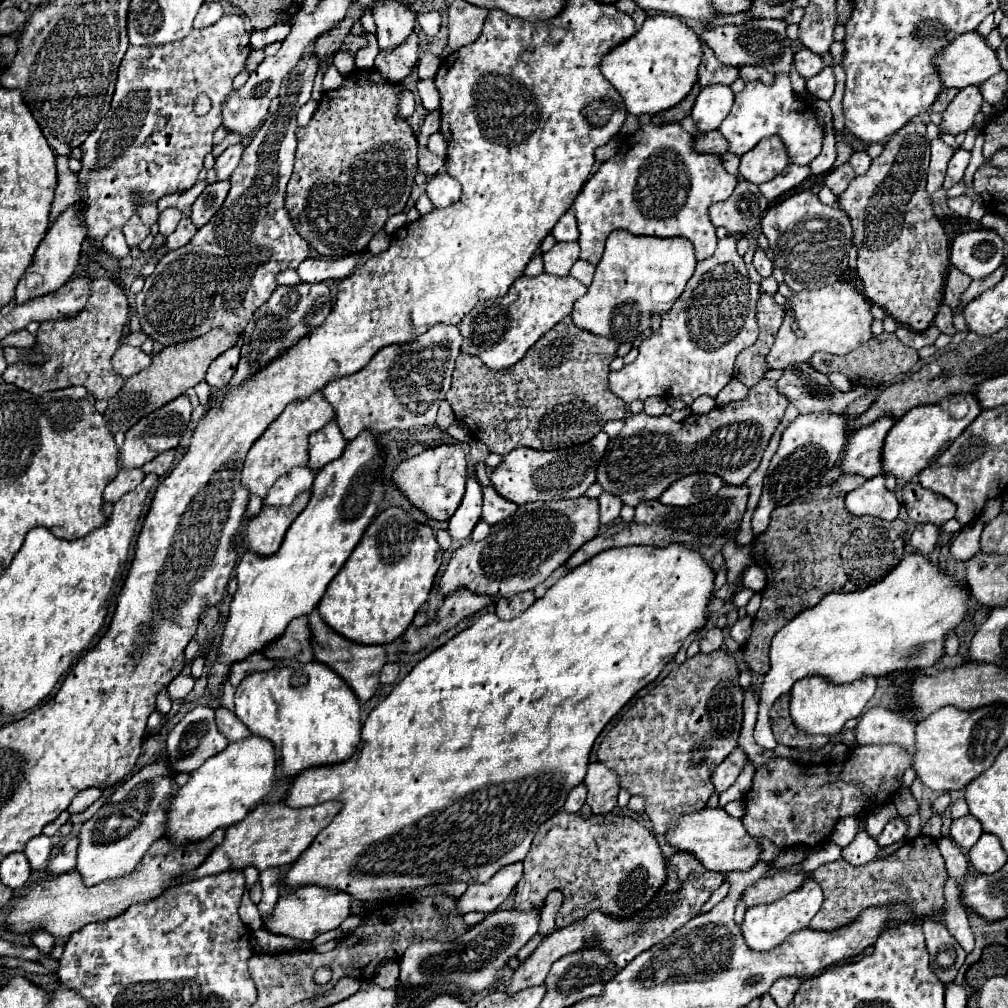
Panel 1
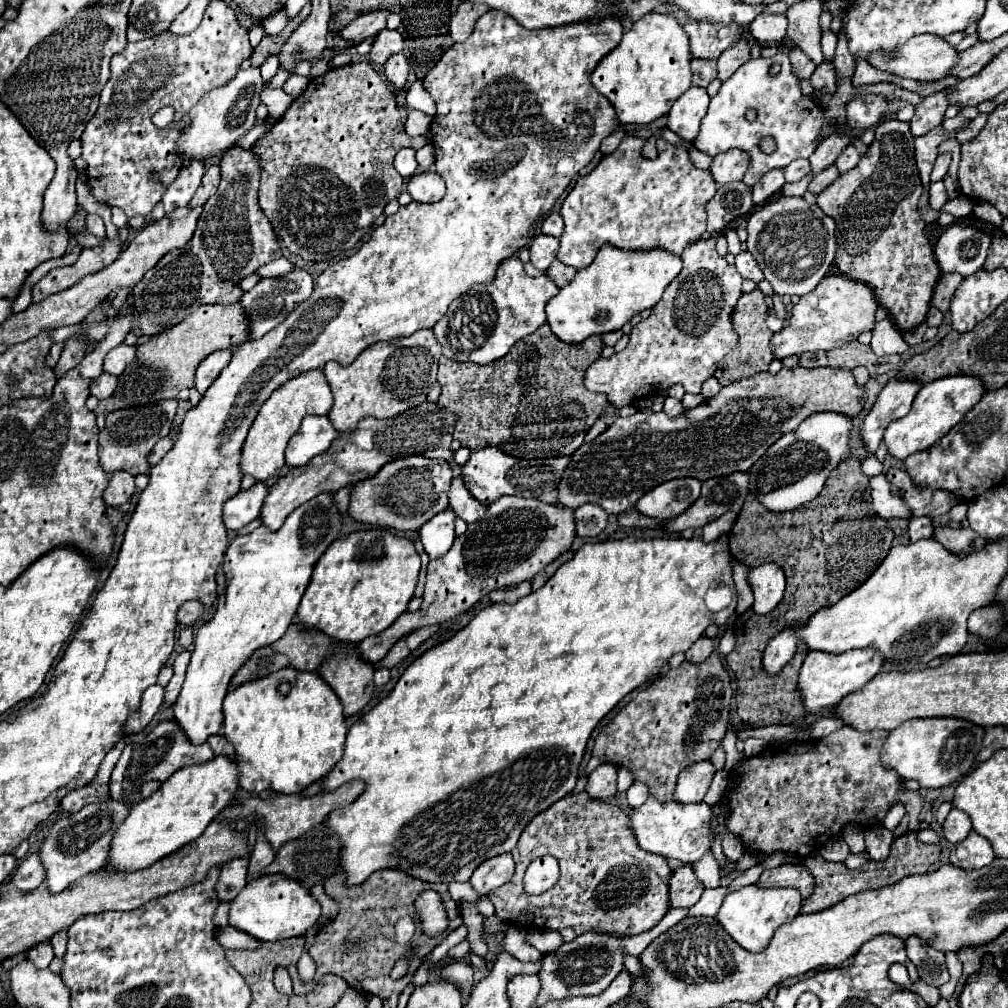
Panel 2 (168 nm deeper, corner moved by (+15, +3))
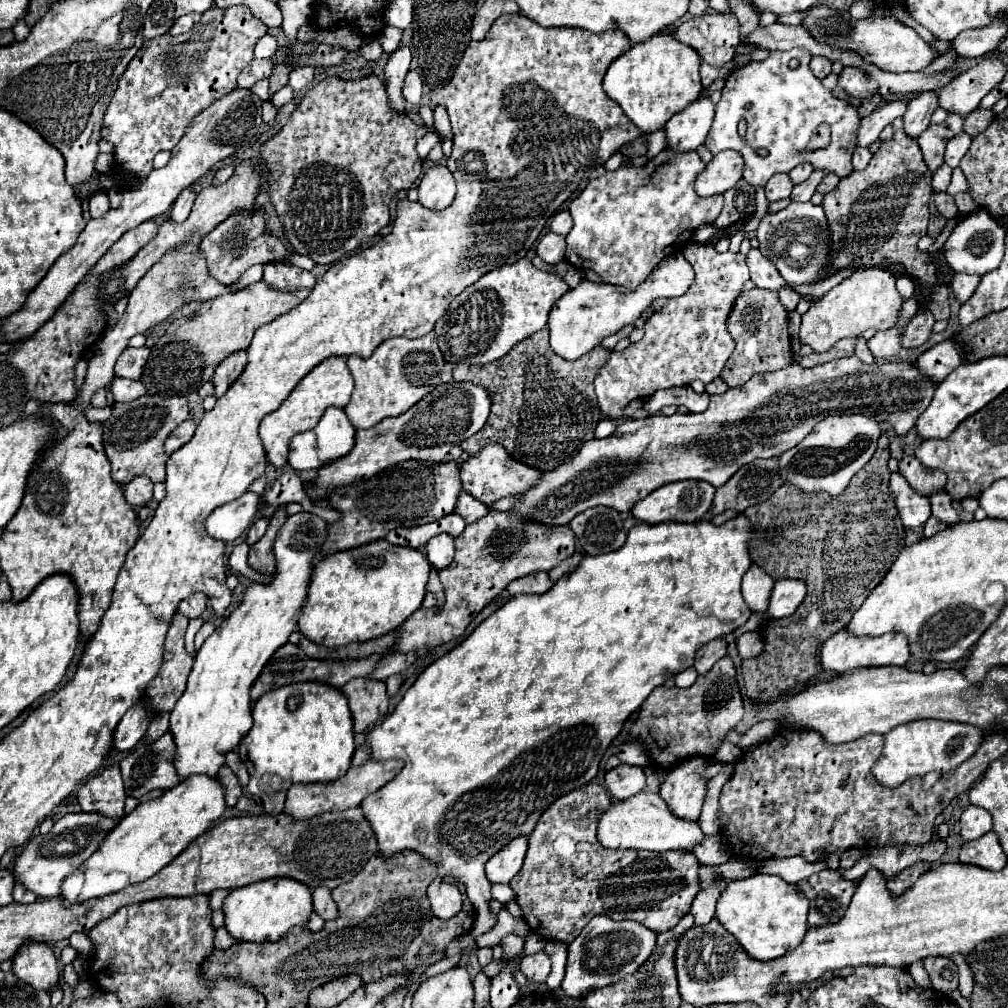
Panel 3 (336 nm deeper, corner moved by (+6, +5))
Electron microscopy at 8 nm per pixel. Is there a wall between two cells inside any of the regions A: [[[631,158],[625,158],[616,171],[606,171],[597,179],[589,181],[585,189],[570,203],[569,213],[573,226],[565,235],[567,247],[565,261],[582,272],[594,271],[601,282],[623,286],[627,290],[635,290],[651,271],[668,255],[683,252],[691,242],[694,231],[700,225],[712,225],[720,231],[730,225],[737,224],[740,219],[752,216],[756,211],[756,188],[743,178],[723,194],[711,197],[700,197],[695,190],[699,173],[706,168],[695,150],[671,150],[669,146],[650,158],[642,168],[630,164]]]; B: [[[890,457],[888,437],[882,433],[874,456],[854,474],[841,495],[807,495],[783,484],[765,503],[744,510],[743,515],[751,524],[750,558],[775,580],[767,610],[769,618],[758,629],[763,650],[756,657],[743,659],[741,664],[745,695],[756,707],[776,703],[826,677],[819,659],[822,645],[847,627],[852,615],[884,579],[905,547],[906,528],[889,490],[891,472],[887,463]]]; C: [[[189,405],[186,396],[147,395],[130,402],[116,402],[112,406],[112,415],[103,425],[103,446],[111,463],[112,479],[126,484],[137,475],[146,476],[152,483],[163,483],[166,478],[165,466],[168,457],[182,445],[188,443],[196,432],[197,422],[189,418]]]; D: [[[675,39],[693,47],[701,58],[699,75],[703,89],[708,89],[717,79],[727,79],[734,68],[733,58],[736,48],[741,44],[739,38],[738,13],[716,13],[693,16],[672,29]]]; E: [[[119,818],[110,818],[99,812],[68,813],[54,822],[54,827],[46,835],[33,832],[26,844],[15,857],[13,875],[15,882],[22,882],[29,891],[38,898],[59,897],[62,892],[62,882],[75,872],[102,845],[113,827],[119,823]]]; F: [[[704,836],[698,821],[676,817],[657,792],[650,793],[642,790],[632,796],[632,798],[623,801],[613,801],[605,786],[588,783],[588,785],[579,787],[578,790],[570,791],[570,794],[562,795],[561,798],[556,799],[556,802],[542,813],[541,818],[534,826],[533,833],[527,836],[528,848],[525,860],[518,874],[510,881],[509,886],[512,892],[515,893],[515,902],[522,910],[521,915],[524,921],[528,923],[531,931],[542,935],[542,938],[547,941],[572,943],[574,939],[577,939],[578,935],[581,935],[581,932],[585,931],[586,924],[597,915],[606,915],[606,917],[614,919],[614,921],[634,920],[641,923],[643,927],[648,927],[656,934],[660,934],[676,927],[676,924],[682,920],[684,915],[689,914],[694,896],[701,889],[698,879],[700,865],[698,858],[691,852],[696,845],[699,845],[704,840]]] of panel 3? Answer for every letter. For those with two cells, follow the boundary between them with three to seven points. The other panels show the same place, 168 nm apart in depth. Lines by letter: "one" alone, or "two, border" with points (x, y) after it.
A: two, border (723, 194), (722, 208), (713, 223)
B: two, border (775, 580), (786, 577), (800, 579), (806, 591), (792, 614), (769, 618)
C: two, border (189, 418), (184, 420), (165, 439), (164, 451), (169, 455)
D: two, border (701, 62), (707, 62), (713, 66), (721, 66), (729, 61), (732, 62)
E: one
F: two, border (613, 801), (609, 809), (598, 818), (596, 825), (597, 840), (603, 846), (690, 852)

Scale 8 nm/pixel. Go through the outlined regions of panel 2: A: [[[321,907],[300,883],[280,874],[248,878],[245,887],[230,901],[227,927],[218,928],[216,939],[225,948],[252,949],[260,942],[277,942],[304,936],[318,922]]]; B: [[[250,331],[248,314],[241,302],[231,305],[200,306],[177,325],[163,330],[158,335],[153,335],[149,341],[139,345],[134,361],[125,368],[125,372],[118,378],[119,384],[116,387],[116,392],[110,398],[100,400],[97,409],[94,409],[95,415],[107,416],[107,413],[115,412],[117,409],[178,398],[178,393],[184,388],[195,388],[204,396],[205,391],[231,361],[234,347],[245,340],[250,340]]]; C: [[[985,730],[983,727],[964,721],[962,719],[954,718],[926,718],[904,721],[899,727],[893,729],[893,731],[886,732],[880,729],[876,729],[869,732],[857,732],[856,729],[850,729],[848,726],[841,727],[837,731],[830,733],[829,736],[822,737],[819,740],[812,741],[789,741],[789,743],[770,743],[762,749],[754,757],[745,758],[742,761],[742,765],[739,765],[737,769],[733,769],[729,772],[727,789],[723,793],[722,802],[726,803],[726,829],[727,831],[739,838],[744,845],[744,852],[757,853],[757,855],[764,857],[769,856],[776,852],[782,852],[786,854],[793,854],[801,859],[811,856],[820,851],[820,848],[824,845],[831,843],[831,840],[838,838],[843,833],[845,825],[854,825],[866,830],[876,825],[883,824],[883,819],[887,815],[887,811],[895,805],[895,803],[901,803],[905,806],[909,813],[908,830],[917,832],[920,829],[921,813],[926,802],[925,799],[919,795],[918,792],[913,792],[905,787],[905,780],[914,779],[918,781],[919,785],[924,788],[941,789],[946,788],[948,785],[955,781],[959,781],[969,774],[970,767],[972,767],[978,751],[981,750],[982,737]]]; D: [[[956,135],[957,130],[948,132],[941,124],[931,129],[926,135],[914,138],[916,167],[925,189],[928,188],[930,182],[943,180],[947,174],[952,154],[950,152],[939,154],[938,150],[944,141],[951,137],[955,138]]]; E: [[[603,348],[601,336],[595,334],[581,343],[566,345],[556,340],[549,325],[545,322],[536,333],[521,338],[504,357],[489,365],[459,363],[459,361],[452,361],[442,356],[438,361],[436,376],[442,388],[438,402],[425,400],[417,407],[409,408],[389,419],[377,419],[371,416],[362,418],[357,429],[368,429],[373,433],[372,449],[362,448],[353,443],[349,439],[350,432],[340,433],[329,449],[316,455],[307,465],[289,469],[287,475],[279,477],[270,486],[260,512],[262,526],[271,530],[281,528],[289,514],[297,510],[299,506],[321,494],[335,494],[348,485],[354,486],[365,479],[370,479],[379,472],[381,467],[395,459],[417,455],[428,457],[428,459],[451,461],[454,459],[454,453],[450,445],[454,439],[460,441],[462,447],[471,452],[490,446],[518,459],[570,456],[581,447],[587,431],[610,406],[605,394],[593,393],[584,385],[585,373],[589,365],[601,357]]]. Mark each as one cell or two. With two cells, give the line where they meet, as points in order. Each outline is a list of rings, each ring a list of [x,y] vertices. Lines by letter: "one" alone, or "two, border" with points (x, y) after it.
A: two, border (228, 925), (238, 928), (260, 941)
B: two, border (232, 349), (229, 347), (211, 352), (195, 369), (193, 377), (194, 387)
C: two, border (888, 732), (879, 750), (879, 762), (884, 768), (895, 771), (904, 780)
D: two, border (940, 154), (933, 163), (929, 175), (930, 181)
E: two, border (437, 404), (457, 414), (458, 418), (452, 432), (454, 438)

